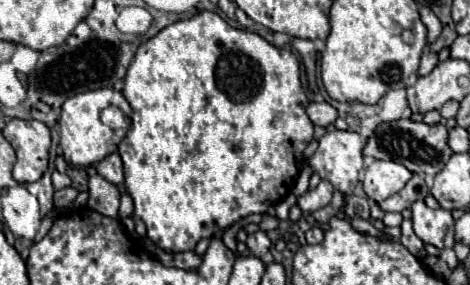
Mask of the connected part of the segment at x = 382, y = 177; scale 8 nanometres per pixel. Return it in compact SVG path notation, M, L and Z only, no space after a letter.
M372 161L366 167L366 175L364 175L364 193L374 199L374 201L384 201L390 195L398 193L406 181L412 177L412 173L400 165L400 163L392 163L392 161Z

